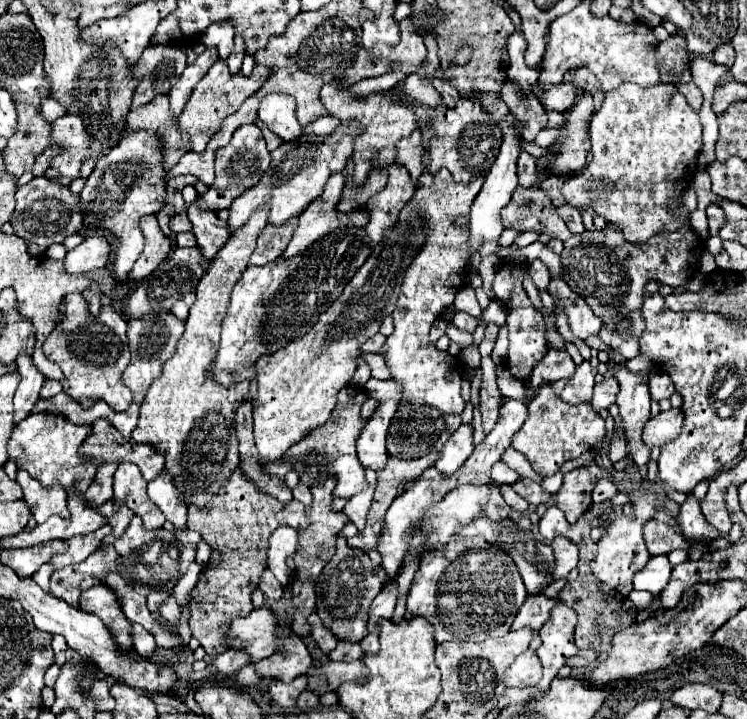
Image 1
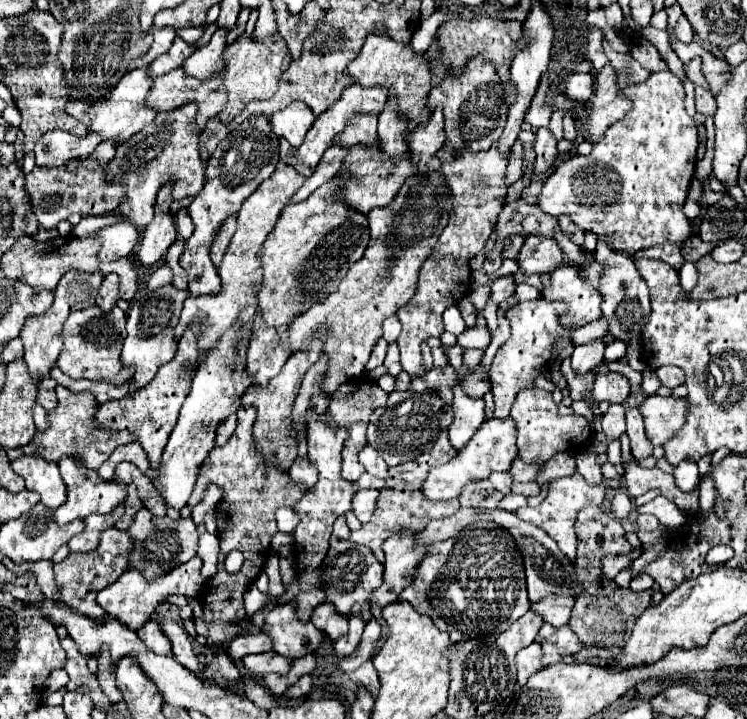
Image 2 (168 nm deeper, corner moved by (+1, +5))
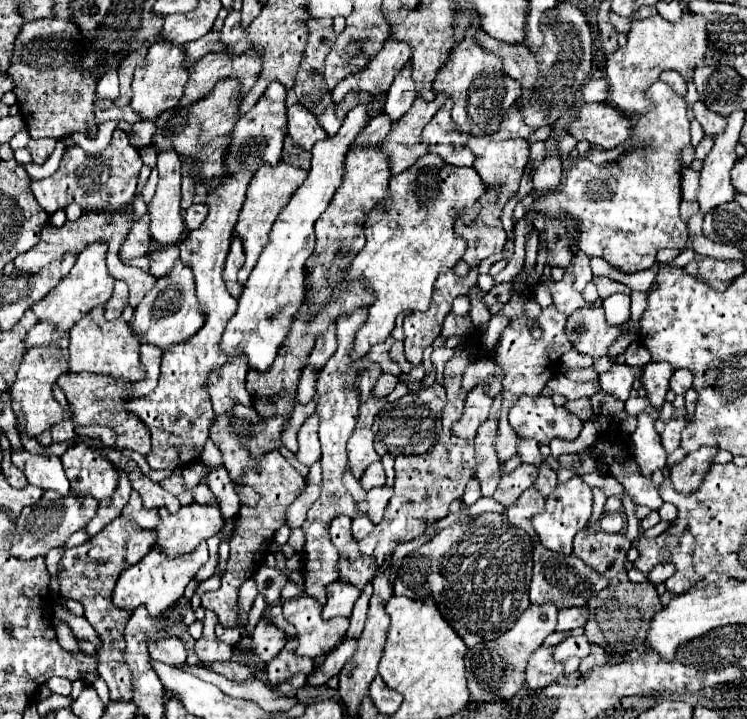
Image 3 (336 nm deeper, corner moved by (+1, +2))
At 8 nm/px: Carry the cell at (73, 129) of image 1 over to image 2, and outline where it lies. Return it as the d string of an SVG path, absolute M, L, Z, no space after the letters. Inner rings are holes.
M137 68L137 70L127 72L121 78L121 82L115 86L115 90L105 98L105 102L95 104L87 110L89 132L99 134L105 142L107 140L115 142L115 146L127 142L133 134L137 134L141 128L145 128L155 118L153 110L145 110L145 94L149 92L149 86L151 86L151 80L145 74L145 68Z

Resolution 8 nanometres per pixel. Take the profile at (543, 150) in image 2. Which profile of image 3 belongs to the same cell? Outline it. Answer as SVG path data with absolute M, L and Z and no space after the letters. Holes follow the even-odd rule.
M547 157L541 167L535 171L533 175L533 185L537 193L551 193L557 191L557 187L561 185L561 177L563 177L563 167L561 167L561 159L559 157Z

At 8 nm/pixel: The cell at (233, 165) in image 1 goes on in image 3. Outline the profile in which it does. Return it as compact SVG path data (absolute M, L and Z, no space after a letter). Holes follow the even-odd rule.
M273 81L261 95L257 105L239 119L225 157L225 165L229 167L231 175L225 175L221 183L213 189L213 193L209 193L209 215L201 223L201 227L197 231L191 231L187 239L179 243L181 261L185 261L185 265L189 265L195 275L199 305L205 311L205 325L187 341L165 349L159 385L153 393L125 403L125 409L137 415L151 429L153 447L147 455L151 469L179 469L179 465L183 467L187 463L193 463L201 455L209 439L209 427L213 425L215 415L207 393L207 375L227 361L227 355L221 351L219 345L229 317L233 317L233 313L237 311L237 301L227 293L221 273L225 267L225 257L229 253L231 233L235 229L237 215L241 211L251 177L261 165L277 165L281 161L283 139L287 135L285 97L285 85Z

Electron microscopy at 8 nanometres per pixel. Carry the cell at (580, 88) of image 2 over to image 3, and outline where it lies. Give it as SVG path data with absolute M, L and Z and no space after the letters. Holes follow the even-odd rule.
M593 79L593 81L589 81L583 89L583 99L587 101L587 103L593 103L593 101L605 101L607 99L607 93L609 93L609 83L607 83L607 79Z

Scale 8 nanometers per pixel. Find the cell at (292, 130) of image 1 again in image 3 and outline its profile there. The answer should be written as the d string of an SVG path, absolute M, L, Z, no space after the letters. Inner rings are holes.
M291 105L287 111L287 119L289 119L289 135L305 151L311 151L311 147L319 139L327 137L325 129L321 129L313 113L301 109L301 105Z

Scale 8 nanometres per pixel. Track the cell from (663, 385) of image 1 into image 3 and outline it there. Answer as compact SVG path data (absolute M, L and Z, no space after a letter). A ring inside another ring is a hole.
M677 369L677 371L673 373L669 385L671 385L671 389L675 391L675 395L683 395L683 393L691 387L691 383L693 383L691 371L689 371L689 369Z

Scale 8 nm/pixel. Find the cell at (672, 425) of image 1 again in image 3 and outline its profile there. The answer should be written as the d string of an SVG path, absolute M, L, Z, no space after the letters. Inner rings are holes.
M685 417L681 419L671 419L667 425L665 425L665 431L661 435L661 441L663 441L663 447L667 453L673 453L677 447L679 447L679 441L681 441L681 431L685 429L687 421Z

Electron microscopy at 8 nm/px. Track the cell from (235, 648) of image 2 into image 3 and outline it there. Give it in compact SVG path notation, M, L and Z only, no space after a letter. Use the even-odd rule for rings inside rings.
M261 617L259 623L257 623L257 627L255 627L255 631L253 631L253 635L251 635L251 643L253 643L253 653L261 661L269 663L285 647L287 635L285 635L285 631L277 629L273 623L269 623L267 619Z

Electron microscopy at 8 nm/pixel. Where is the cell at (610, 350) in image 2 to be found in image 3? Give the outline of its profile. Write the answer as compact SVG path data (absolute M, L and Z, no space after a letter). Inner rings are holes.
M635 341L633 345L629 345L629 349L617 359L619 363L625 363L625 365L639 365L639 367L645 367L649 361L651 361L651 353L645 349L645 345L641 345L639 341Z

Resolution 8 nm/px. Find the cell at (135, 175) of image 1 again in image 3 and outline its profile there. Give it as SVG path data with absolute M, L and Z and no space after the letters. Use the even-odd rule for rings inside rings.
M225 79L219 81L219 85L211 91L209 97L197 101L191 107L177 107L177 111L165 111L157 119L159 133L153 135L151 143L157 147L157 151L165 149L177 149L179 157L187 161L189 165L195 163L199 167L199 179L215 179L221 177L221 173L229 173L223 159L225 151L231 143L235 123L241 119L241 83L237 79Z

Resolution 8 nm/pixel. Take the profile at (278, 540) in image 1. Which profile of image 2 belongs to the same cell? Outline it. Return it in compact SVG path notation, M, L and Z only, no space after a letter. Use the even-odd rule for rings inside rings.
M279 508L277 510L277 526L279 526L279 532L293 532L295 526L299 524L299 518L297 514L291 510L291 508Z

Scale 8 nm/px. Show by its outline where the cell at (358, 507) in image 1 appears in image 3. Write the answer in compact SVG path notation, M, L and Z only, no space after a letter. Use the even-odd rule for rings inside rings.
M377 487L377 489L371 489L371 491L367 493L367 505L369 505L367 517L369 517L373 523L381 523L383 511L385 511L391 495L393 495L393 489L391 489L391 487Z

